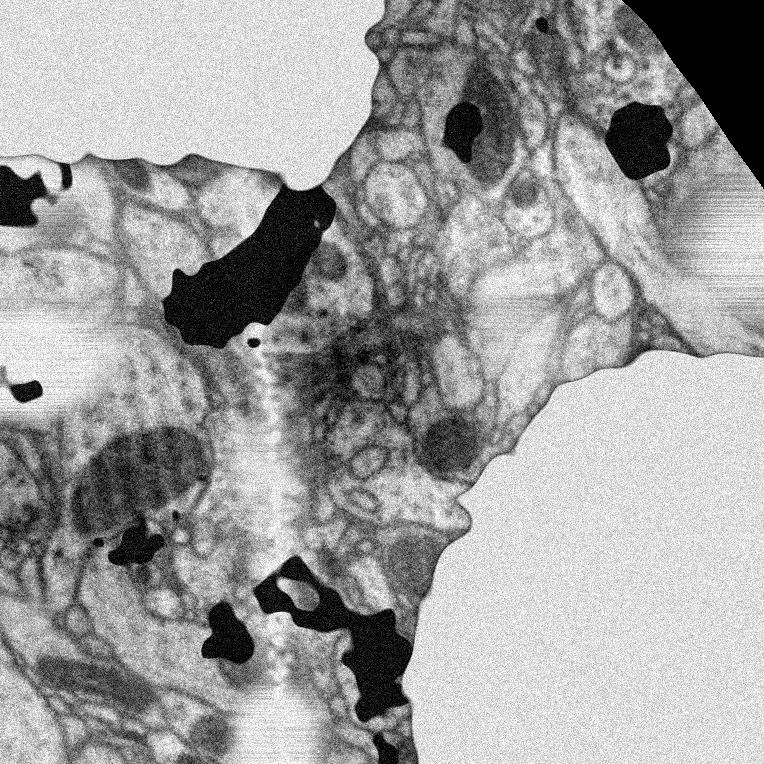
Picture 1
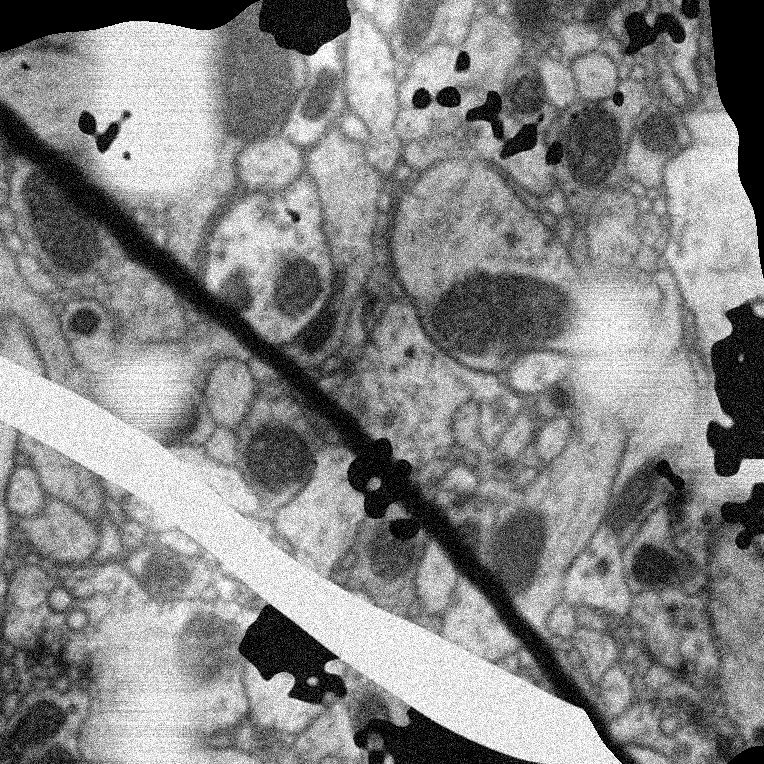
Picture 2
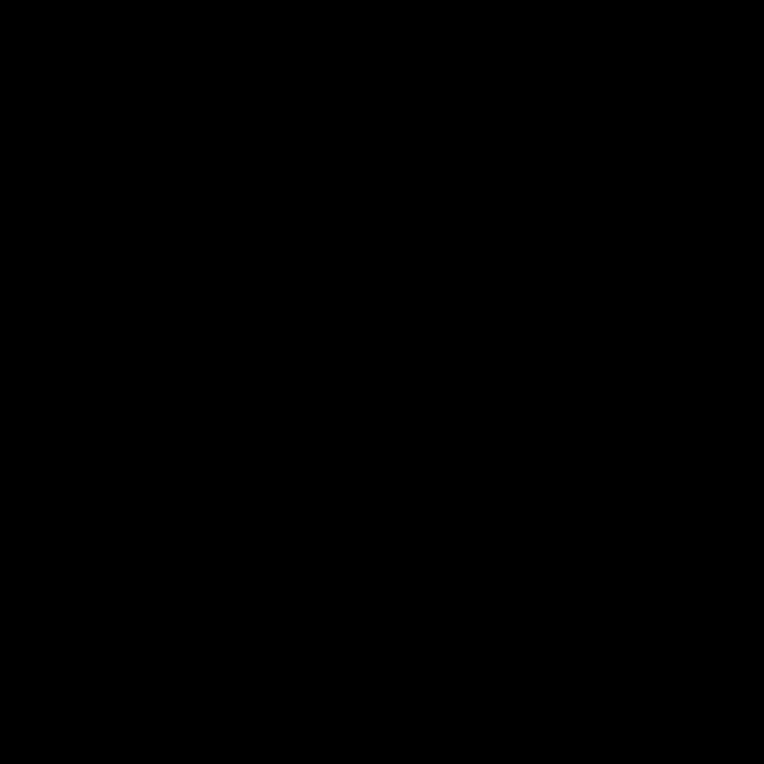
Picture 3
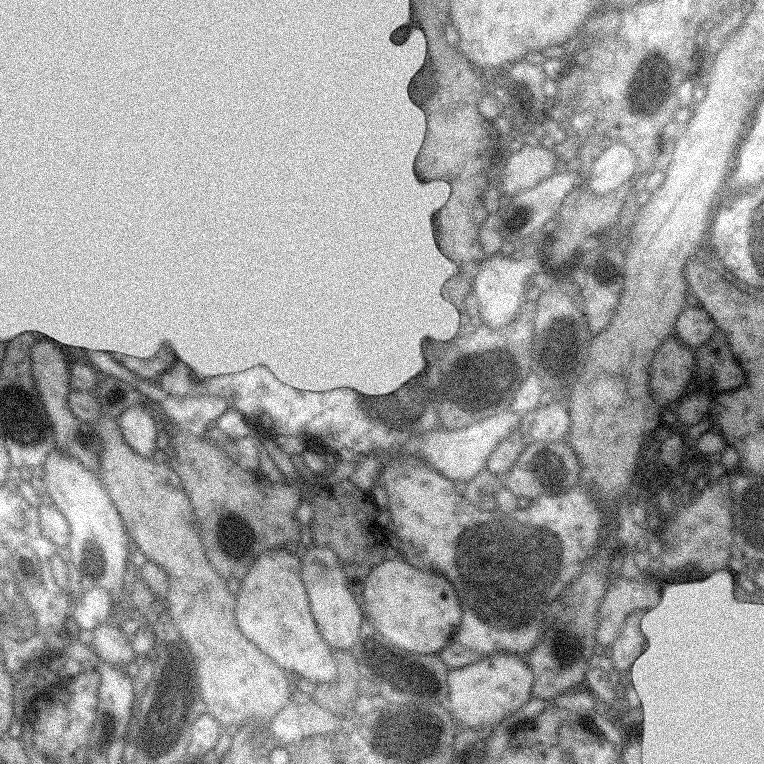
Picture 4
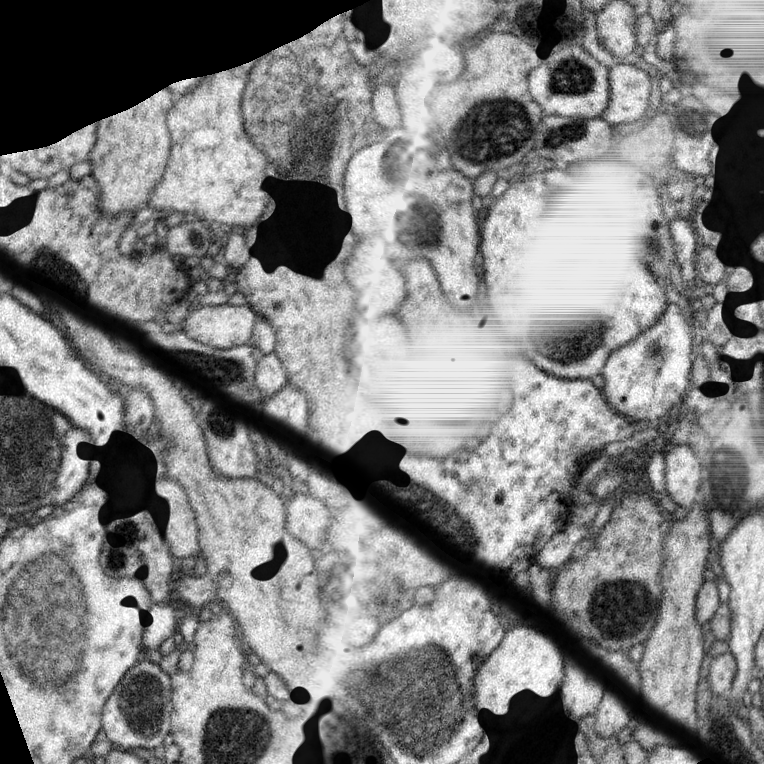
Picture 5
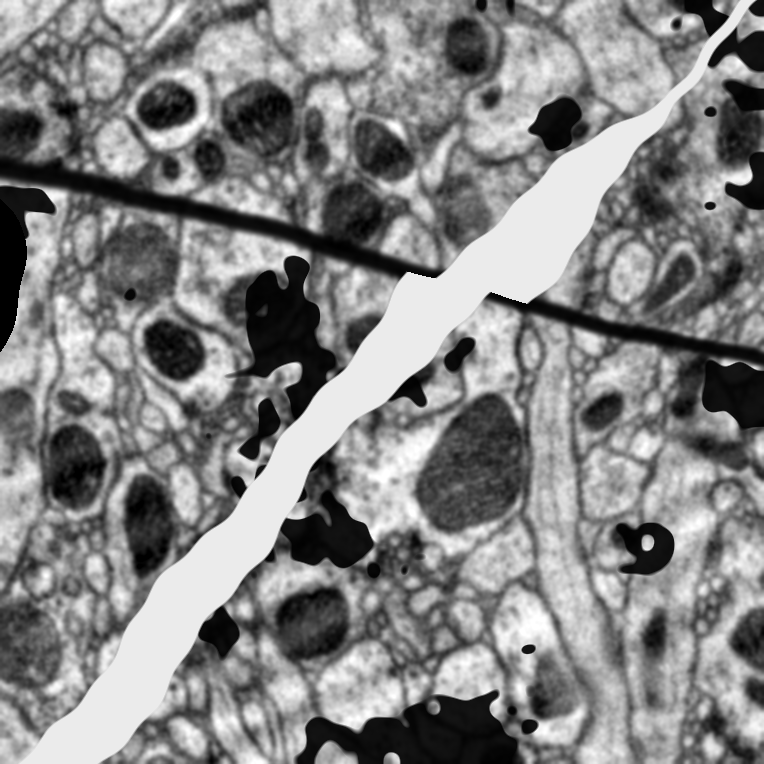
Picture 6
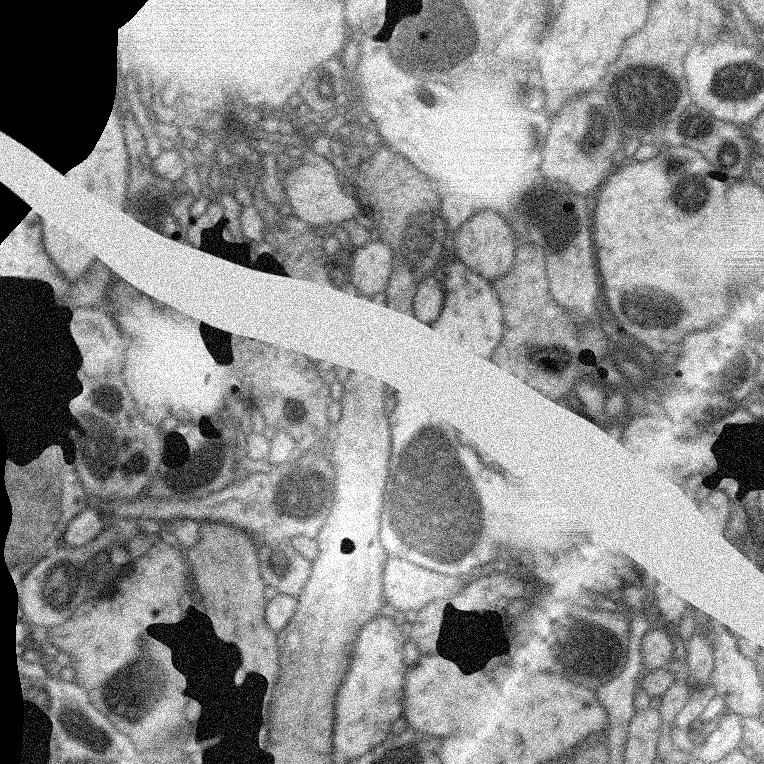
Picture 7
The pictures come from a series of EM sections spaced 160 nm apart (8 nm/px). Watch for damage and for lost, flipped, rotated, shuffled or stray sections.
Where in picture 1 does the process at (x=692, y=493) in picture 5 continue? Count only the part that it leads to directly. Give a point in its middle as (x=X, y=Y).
(x=165, y=603)

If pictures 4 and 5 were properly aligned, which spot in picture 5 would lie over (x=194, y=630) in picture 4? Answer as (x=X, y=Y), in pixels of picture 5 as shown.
(x=681, y=684)

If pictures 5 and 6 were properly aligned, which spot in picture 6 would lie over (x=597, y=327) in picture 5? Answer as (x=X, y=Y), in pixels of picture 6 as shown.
(x=225, y=309)

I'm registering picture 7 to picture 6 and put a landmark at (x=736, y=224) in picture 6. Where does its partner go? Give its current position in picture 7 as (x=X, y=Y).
(x=211, y=155)

